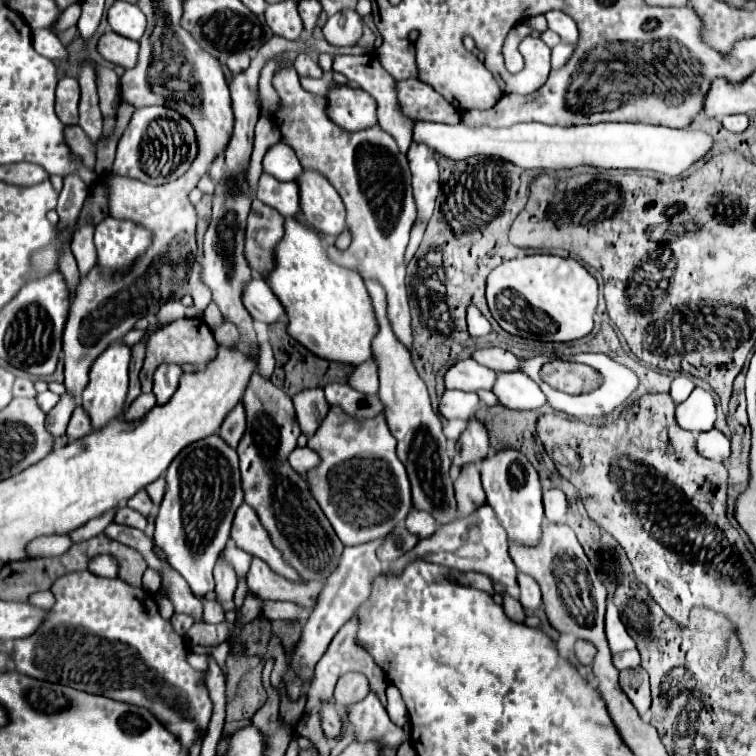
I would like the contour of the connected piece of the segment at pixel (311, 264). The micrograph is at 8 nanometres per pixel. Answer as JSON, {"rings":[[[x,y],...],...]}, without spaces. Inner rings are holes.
{"rings":[[[294,217],[286,219],[286,233],[276,245],[276,269],[268,277],[268,285],[274,295],[284,303],[288,315],[288,335],[304,345],[320,359],[328,359],[344,365],[360,365],[372,359],[372,335],[376,335],[376,315],[372,313],[372,299],[366,291],[362,277],[356,271],[348,271],[326,257],[326,247],[320,237],[308,227],[308,223]]]}

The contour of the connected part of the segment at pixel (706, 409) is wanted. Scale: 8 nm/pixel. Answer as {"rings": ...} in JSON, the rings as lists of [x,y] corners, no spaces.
{"rings":[[[696,387],[690,397],[676,405],[676,423],[692,433],[702,433],[710,431],[716,421],[716,407],[714,407],[714,397],[710,391]]]}

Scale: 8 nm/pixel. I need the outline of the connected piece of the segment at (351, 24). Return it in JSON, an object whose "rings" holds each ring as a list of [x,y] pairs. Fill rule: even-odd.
{"rings":[[[340,11],[326,21],[322,33],[334,47],[352,47],[362,37],[362,17],[356,11]]]}

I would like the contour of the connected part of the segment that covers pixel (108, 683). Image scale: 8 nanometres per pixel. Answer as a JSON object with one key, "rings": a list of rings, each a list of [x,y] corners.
{"rings":[[[98,555],[88,563],[88,571],[74,571],[56,579],[56,583],[52,583],[50,587],[56,597],[56,603],[50,609],[52,615],[44,619],[44,627],[40,627],[36,635],[14,641],[14,665],[20,673],[42,681],[68,685],[78,691],[104,695],[108,699],[144,707],[152,711],[160,719],[160,723],[164,723],[164,727],[168,727],[168,731],[172,731],[172,735],[176,735],[180,743],[188,747],[190,753],[194,741],[206,735],[212,715],[212,699],[204,683],[206,673],[196,671],[186,661],[186,639],[172,629],[170,621],[160,617],[154,595],[142,587],[128,587],[128,583],[118,579],[116,571],[116,559],[112,559],[110,555]]]}

